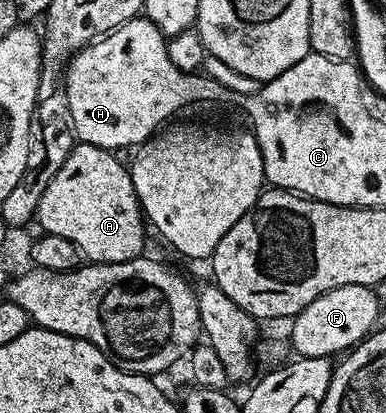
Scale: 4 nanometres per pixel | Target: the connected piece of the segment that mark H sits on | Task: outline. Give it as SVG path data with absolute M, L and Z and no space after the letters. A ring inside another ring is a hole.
M138 17L102 35L96 43L90 43L70 59L65 73L65 92L71 109L73 134L80 142L111 152L116 152L117 147L137 149L188 103L225 103L231 99L231 92L219 81L208 77L196 79L196 74L180 71L173 60L171 47L165 43L168 43L167 36L152 21Z

